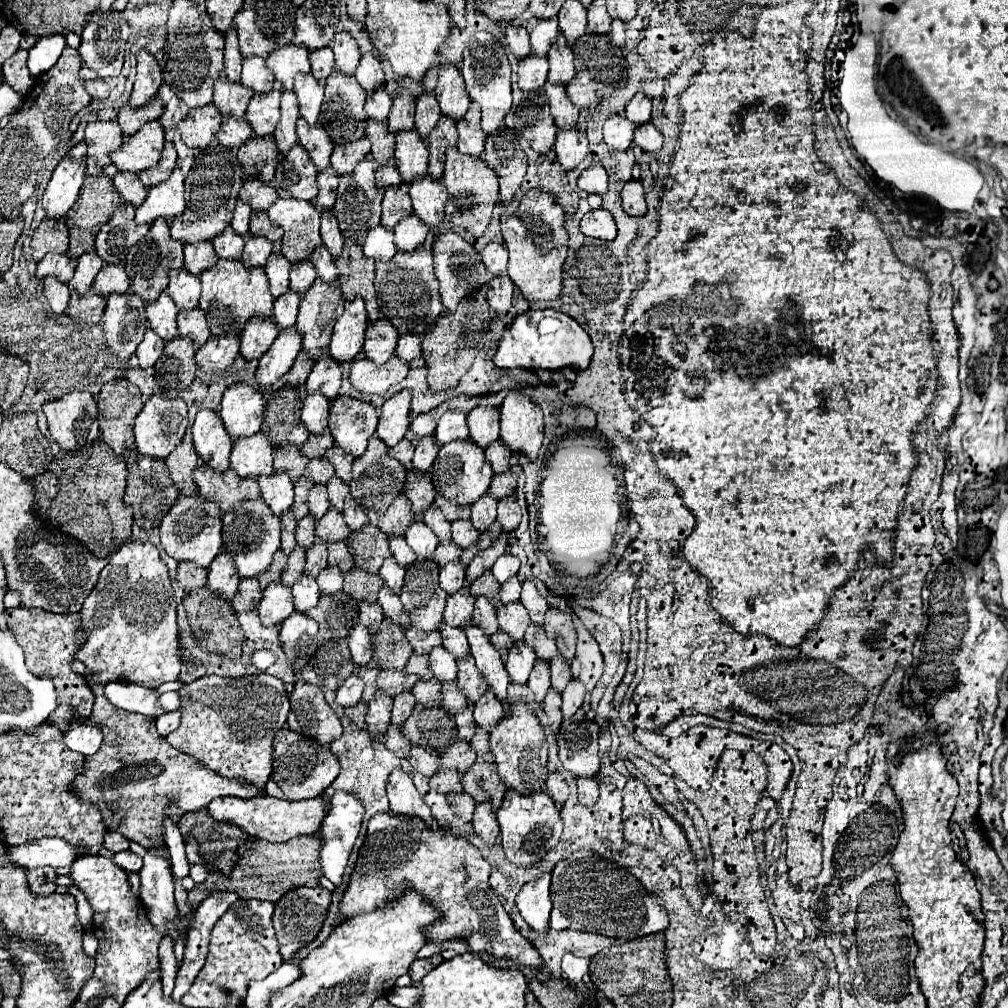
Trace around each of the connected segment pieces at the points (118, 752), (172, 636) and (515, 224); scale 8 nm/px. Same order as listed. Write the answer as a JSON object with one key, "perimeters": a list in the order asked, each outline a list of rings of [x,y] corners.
{"perimeters":[[[[91,687],[95,693],[93,713],[89,723],[103,731],[103,743],[99,751],[83,761],[83,773],[79,773],[71,791],[89,803],[95,803],[101,811],[103,825],[107,831],[121,833],[125,839],[137,841],[145,849],[159,847],[163,843],[161,819],[167,815],[175,823],[191,811],[207,807],[217,797],[253,797],[263,795],[257,787],[249,787],[241,781],[221,779],[197,759],[173,749],[155,727],[155,719],[117,711],[105,695],[103,687]]],[[[125,543],[117,553],[109,557],[109,563],[99,575],[97,585],[87,595],[79,611],[81,627],[77,637],[83,645],[77,649],[75,657],[85,663],[87,675],[85,681],[107,685],[111,681],[137,683],[147,689],[155,689],[165,681],[177,681],[181,671],[179,641],[177,641],[177,623],[175,623],[175,601],[173,587],[167,575],[167,567],[159,559],[159,551],[151,543]]],[[[529,191],[511,217],[501,217],[501,231],[509,249],[507,275],[529,303],[557,301],[561,297],[561,273],[567,257],[567,231],[563,221],[563,209],[553,201],[553,195],[543,191]]]]}

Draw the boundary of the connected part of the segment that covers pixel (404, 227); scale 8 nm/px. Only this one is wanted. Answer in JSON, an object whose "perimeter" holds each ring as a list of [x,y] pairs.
{"perimeter":[[[409,215],[409,219],[401,219],[401,223],[397,223],[395,227],[395,247],[401,253],[411,253],[415,249],[419,249],[427,237],[429,229],[423,227],[423,223],[415,217]]]}

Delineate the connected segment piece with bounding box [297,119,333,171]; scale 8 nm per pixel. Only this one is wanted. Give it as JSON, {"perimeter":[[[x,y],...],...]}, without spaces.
{"perimeter":[[[297,119],[297,137],[299,137],[299,143],[307,149],[313,165],[319,171],[327,169],[329,157],[333,153],[333,143],[325,135],[325,131],[321,131],[321,125],[315,123],[313,127],[309,127],[303,119]]]}

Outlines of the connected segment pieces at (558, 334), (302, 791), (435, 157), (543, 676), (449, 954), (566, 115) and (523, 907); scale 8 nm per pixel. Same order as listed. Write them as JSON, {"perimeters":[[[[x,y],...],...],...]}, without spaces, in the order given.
{"perimeters":[[[[545,309],[545,311],[529,311],[525,315],[517,315],[513,325],[505,331],[499,349],[493,357],[493,363],[499,369],[549,369],[559,371],[565,367],[571,369],[587,369],[593,355],[591,337],[581,329],[581,325],[569,315]]],[[[281,729],[277,733],[277,739],[273,743],[273,773],[271,779],[279,785],[279,789],[285,793],[291,801],[301,799],[313,799],[321,795],[339,775],[339,763],[335,755],[331,755],[329,747],[321,747],[315,739],[305,739],[299,733],[293,733],[289,729]]],[[[441,117],[437,127],[427,139],[429,145],[429,175],[439,181],[443,177],[443,167],[445,167],[445,151],[447,147],[457,145],[457,129],[451,119]]],[[[545,661],[535,663],[533,675],[529,677],[527,687],[533,693],[533,701],[537,705],[541,705],[545,695],[547,695],[547,691],[549,691],[549,687],[551,687],[551,683],[549,683],[549,663],[545,663]]],[[[449,949],[449,951],[443,951],[443,955],[435,955],[435,957],[429,957],[429,959],[415,959],[413,961],[413,965],[411,965],[411,969],[409,969],[409,973],[411,973],[411,979],[417,983],[417,981],[421,981],[431,969],[435,969],[439,963],[443,963],[443,961],[449,961],[449,959],[453,959],[457,953],[453,951],[453,949]]],[[[545,83],[543,89],[549,97],[551,115],[553,115],[553,121],[557,123],[557,129],[575,129],[579,111],[573,107],[573,103],[569,103],[569,99],[565,95],[565,87],[561,87],[559,83],[557,85]]],[[[545,873],[541,879],[527,883],[517,895],[517,909],[521,917],[527,921],[533,933],[547,933],[549,931],[549,913],[551,913],[551,897],[549,897],[549,879],[551,875]]]]}

